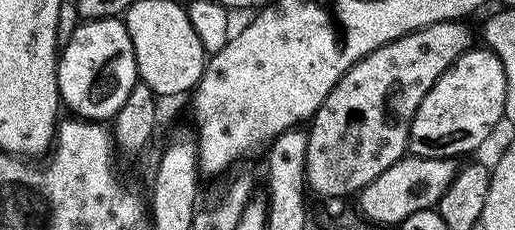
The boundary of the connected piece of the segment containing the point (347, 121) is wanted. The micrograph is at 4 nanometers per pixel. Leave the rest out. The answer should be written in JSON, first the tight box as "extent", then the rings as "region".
{"extent":[306,21,471,199],"region":[[[441,21],[440,23],[432,23],[423,29],[417,29],[415,33],[409,33],[395,41],[390,41],[384,47],[372,49],[367,57],[357,61],[356,64],[338,80],[336,87],[332,87],[328,99],[324,99],[324,103],[314,112],[314,116],[309,122],[308,151],[306,152],[306,183],[309,192],[311,194],[319,193],[322,199],[329,199],[331,197],[349,198],[349,193],[351,193],[351,195],[357,194],[365,185],[372,183],[372,179],[376,179],[376,175],[380,175],[380,171],[388,171],[388,167],[392,167],[392,163],[396,163],[402,157],[407,156],[408,146],[410,144],[410,124],[416,115],[416,107],[420,107],[420,103],[424,99],[424,95],[428,95],[432,83],[436,79],[440,79],[440,75],[444,75],[444,71],[448,71],[451,63],[454,62],[459,55],[471,48],[471,45],[470,29],[466,26],[466,23],[462,21]]]}

